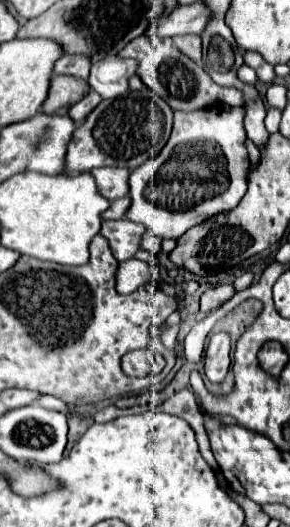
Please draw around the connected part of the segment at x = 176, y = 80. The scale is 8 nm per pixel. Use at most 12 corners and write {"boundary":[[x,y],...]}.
{"boundary":[[133,39],[119,57],[173,109],[245,107],[237,87],[213,83],[171,39]]}

